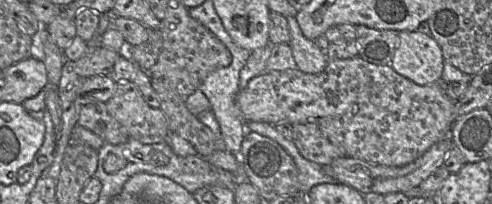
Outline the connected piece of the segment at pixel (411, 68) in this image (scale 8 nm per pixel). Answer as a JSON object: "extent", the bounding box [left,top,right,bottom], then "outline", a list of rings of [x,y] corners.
{"extent":[390,31,443,86],"outline":[[[400,31],[390,66],[401,76],[426,86],[441,82],[443,55],[432,36],[419,31]]]}

